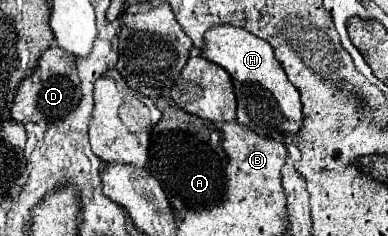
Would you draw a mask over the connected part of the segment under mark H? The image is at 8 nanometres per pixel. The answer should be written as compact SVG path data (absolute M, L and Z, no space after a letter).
M219 25L205 33L203 57L229 71L237 95L237 123L251 127L257 135L277 137L277 133L299 133L303 127L303 105L299 89L287 79L283 65L275 59L267 41L249 35L233 25Z

